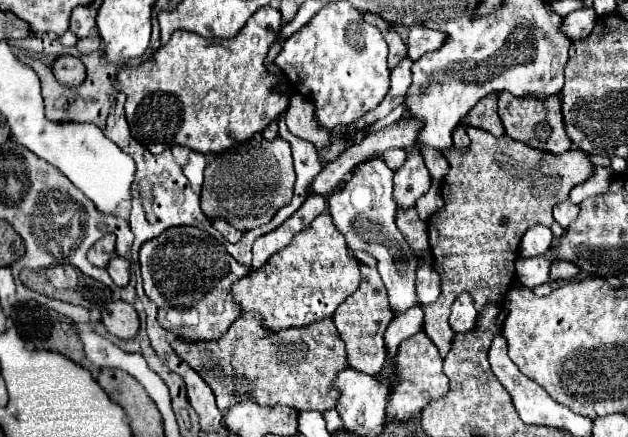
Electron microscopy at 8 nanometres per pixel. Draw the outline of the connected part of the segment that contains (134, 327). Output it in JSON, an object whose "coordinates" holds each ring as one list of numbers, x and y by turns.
{"coordinates":[[115,301,105,307,103,325,111,335,129,341,139,333,139,315,133,309,133,305,125,301]]}

